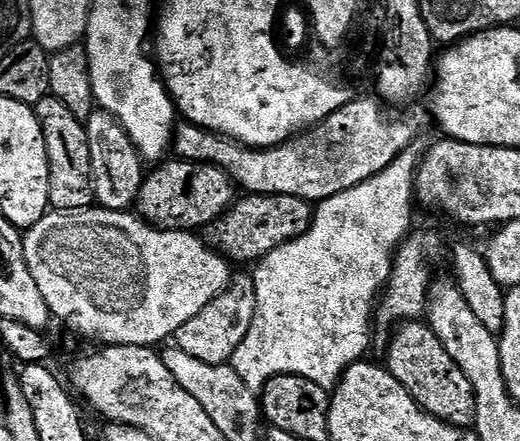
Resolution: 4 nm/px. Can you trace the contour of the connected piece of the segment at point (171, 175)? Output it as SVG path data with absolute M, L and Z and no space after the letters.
M171 158L160 163L156 168L159 168L156 172L148 171L146 173L137 201L138 215L147 223L153 225L154 228L168 228L174 232L206 229L218 216L222 216L236 199L237 188L231 176L225 174L225 170L221 170L212 164L194 164L188 160Z

